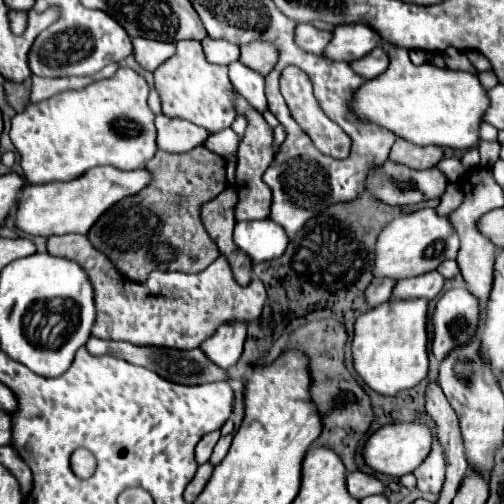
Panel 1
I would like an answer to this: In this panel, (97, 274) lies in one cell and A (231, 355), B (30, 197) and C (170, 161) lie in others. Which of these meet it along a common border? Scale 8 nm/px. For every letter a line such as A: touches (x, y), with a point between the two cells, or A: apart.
A: touches (219, 327)
B: touches (67, 234)
C: touches (151, 273)

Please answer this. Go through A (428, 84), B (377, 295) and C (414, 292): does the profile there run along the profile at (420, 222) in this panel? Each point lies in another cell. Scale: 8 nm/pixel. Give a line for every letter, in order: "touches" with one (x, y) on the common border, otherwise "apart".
A: apart
B: touches (384, 277)
C: touches (417, 275)

